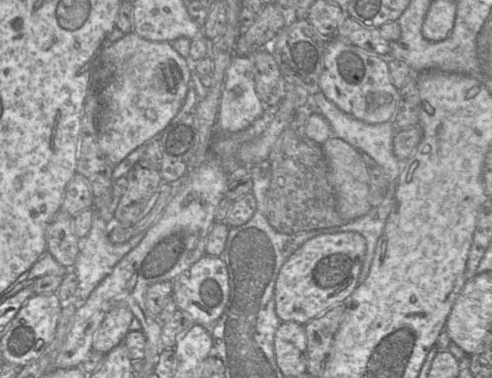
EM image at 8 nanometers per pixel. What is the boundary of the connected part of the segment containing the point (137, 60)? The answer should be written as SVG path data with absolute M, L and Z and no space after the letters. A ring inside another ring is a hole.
M135 32L125 33L114 43L104 42L94 81L101 84L98 142L112 165L152 140L176 116L191 82L189 63L171 43L149 41Z

